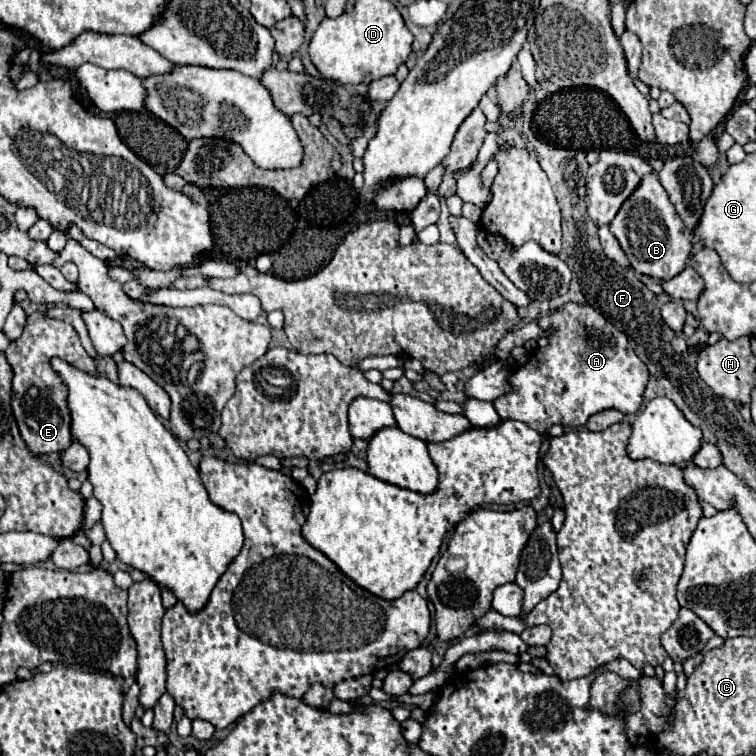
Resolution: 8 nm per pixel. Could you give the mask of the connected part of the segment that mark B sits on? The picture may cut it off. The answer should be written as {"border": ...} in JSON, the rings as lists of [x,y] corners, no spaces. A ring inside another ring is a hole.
{"border":[[[656,173],[644,177],[644,183],[632,193],[632,199],[624,201],[610,223],[610,231],[618,239],[632,269],[638,275],[648,275],[656,281],[668,281],[682,273],[692,255],[692,235],[688,235],[688,229],[676,215]]]}

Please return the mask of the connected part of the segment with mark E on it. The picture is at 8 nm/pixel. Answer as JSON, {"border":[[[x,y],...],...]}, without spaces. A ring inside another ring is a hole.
{"border":[[[46,309],[34,311],[28,315],[20,339],[12,341],[10,347],[6,349],[6,361],[14,371],[12,411],[16,423],[30,451],[40,455],[60,453],[72,445],[72,415],[68,407],[68,387],[50,365],[54,357],[64,359],[66,363],[88,375],[100,375],[96,361],[84,351],[84,347],[80,345],[80,337],[70,323],[48,317]],[[48,397],[50,397],[50,411],[48,411]]]}

